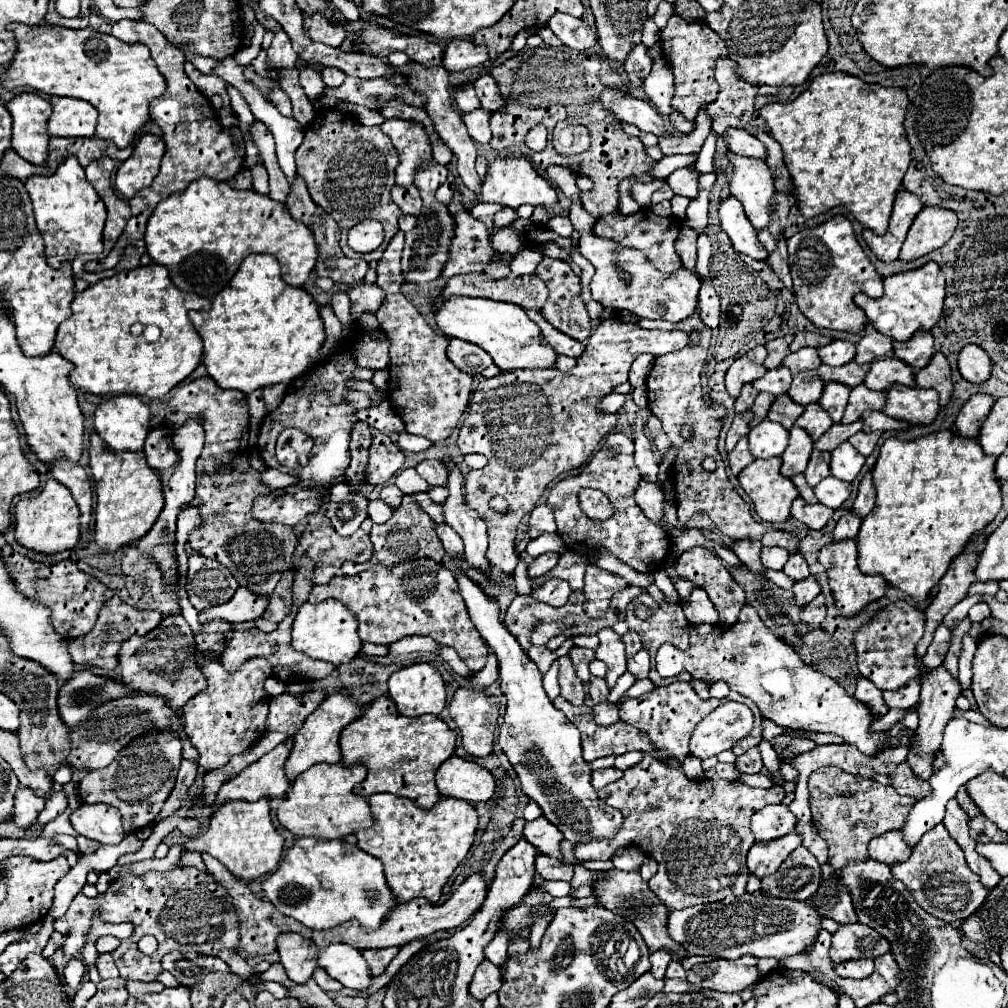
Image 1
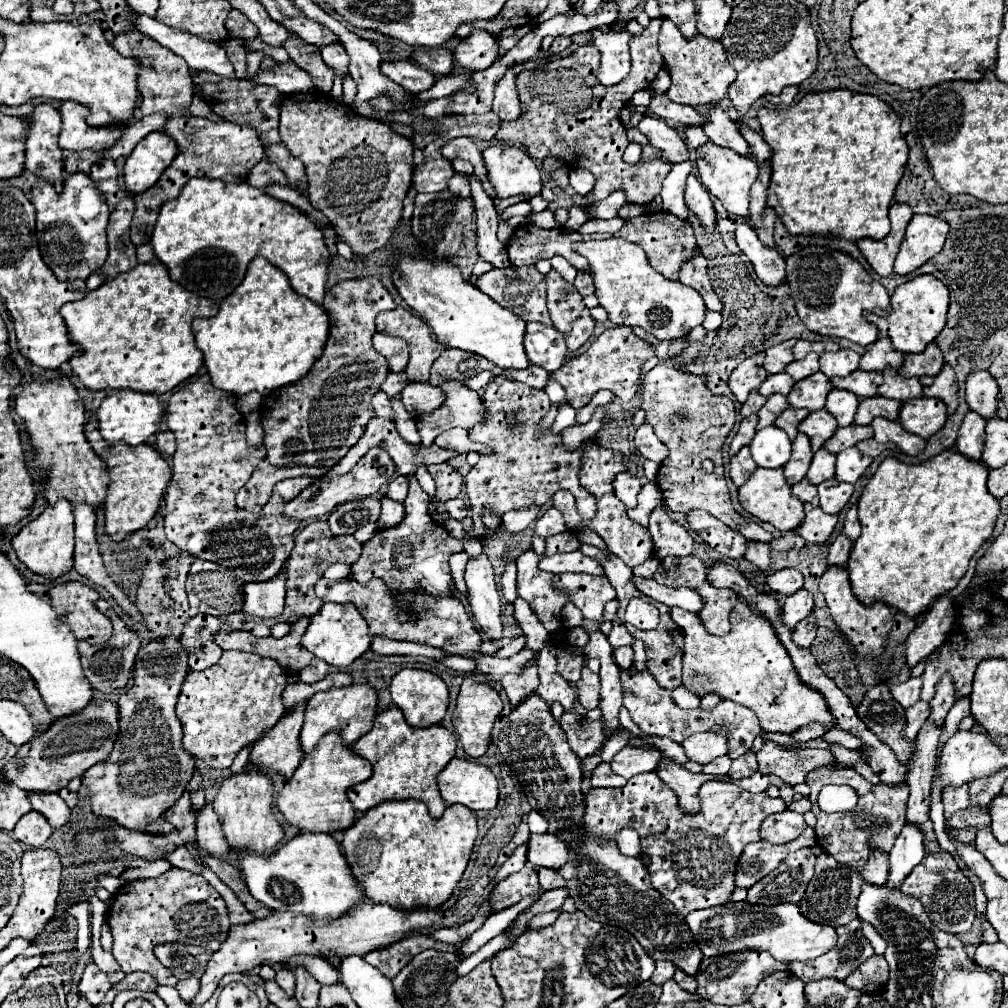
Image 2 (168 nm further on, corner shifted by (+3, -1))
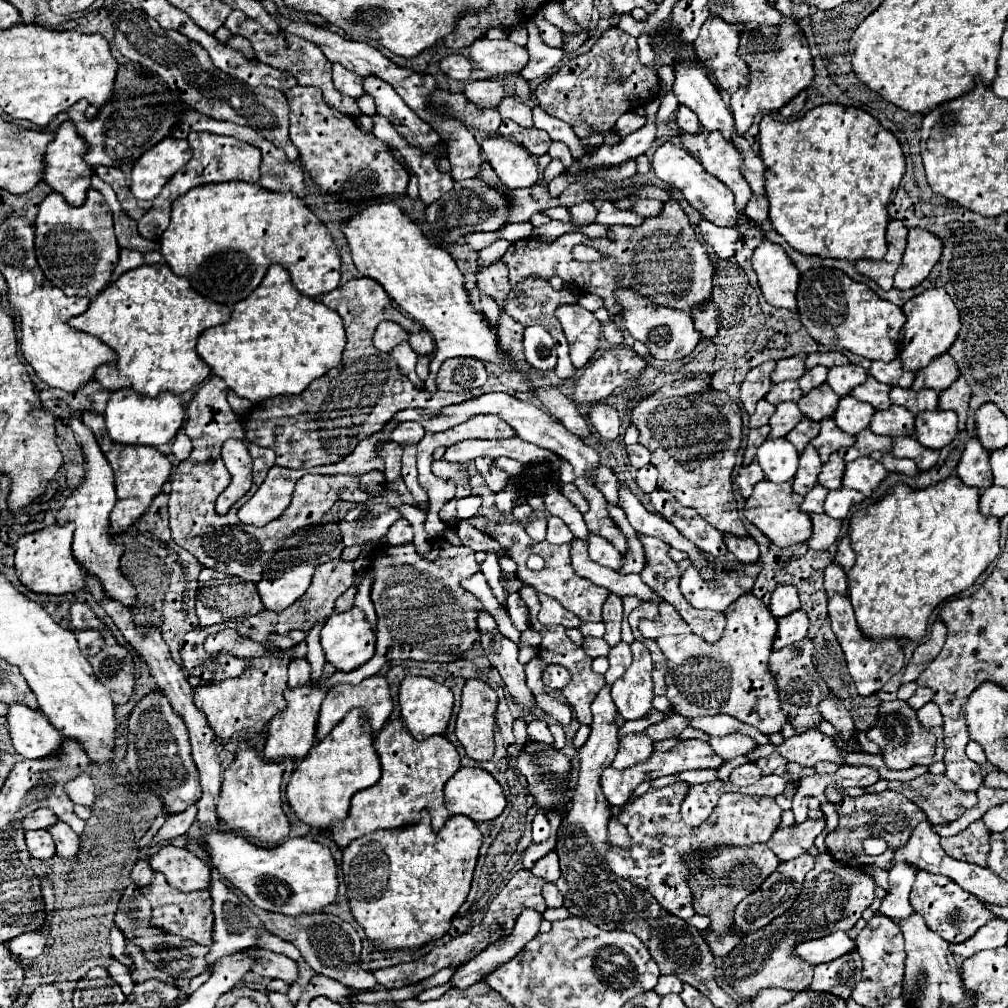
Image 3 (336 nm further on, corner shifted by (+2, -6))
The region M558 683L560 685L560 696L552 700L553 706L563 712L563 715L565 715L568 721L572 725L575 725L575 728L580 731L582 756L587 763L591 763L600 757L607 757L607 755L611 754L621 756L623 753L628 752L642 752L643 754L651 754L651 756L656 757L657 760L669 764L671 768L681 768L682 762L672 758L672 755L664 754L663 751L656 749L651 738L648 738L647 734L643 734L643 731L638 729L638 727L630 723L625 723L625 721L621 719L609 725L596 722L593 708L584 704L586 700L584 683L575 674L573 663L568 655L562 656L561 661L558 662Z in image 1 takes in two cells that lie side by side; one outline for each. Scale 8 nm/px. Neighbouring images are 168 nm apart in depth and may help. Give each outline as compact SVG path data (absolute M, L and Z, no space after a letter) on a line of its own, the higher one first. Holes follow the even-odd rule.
M564 655L558 662L558 683L560 685L560 696L569 703L582 706L585 702L586 692L584 683L575 674L573 663L568 655Z
M557 696L555 700L552 700L553 706L559 711L563 712L563 715L568 721L575 725L575 728L580 731L580 740L582 747L582 756L587 763L596 761L600 757L607 757L607 755L621 756L623 753L628 752L642 752L643 754L649 753L651 756L657 758L661 762L665 762L670 765L671 768L681 768L682 762L672 758L672 755L664 754L663 751L656 749L655 744L648 738L647 734L643 734L643 731L631 725L625 723L625 721L618 719L615 723L609 725L603 725L596 722L594 718L594 711L592 707L587 705L576 706L566 701L561 696Z

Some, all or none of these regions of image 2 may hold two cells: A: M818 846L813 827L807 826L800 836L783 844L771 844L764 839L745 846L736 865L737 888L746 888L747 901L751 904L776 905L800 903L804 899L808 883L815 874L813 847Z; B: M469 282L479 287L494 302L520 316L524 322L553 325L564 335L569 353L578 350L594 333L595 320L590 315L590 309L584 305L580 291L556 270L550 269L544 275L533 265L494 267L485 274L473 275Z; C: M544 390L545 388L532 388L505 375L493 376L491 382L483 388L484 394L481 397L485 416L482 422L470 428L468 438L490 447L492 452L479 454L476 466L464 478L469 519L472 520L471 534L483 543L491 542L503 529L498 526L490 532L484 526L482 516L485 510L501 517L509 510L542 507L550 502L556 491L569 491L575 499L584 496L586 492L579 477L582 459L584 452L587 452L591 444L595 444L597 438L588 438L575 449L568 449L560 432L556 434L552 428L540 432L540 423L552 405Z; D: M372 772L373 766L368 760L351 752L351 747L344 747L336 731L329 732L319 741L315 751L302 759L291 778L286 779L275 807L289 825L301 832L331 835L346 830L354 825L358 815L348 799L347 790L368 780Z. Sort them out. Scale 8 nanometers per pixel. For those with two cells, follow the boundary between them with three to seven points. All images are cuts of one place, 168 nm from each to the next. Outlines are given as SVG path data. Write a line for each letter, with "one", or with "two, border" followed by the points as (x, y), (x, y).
A: two, border (811, 848), (809, 846), (801, 847), (789, 854), (774, 870), (756, 881), (748, 889)
B: two, border (545, 275), (546, 307), (552, 324)
C: one
D: one

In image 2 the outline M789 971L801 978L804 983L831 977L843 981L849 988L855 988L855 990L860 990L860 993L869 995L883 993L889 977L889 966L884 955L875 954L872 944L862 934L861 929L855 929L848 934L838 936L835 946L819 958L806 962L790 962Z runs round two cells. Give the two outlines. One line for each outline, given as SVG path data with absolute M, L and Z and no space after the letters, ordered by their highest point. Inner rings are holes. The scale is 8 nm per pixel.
M855 929L838 936L835 946L819 958L806 962L790 962L789 971L804 983L829 977L844 981L856 967L874 954L872 944L862 934L862 930Z
M872 955L859 967L854 969L843 981L849 988L860 990L860 993L869 995L883 993L888 982L889 966L883 956Z

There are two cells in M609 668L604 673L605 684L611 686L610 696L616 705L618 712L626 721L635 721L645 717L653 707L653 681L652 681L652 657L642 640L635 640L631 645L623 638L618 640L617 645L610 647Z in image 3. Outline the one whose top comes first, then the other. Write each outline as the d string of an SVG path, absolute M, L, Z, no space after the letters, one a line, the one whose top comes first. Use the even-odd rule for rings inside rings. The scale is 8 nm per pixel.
M621 638L618 640L617 645L610 647L607 659L610 665L607 672L604 673L605 684L612 686L614 681L622 677L625 670L631 666L632 652L630 645Z
M642 640L630 645L632 663L622 677L614 681L610 696L618 712L626 721L645 717L653 707L652 657Z

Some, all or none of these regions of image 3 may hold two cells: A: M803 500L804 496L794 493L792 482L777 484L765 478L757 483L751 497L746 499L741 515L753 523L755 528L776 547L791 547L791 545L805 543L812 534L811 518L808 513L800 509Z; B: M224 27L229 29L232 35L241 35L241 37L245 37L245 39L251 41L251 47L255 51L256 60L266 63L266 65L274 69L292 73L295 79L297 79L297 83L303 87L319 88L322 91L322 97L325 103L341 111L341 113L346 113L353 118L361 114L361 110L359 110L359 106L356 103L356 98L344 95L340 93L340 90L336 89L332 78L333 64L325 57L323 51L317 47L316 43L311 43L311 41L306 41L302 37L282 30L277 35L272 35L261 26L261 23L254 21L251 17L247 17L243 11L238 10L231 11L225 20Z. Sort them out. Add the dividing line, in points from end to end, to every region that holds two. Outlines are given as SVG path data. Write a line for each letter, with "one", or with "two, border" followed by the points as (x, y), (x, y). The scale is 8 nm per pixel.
A: one
B: one

